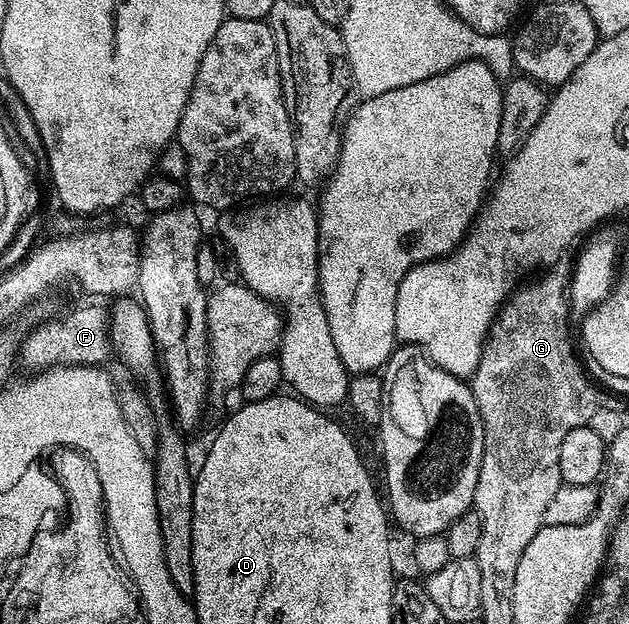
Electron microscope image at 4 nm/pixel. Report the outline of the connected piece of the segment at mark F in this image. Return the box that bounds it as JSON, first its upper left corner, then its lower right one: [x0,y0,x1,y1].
[20,306,111,372]

